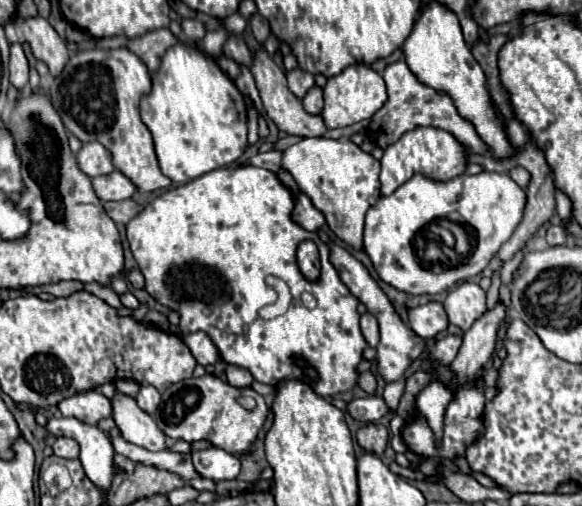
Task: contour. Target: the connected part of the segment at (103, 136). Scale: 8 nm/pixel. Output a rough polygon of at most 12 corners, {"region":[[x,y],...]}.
{"region":[[130,49],[76,51],[48,97],[140,191],[166,189]]}

